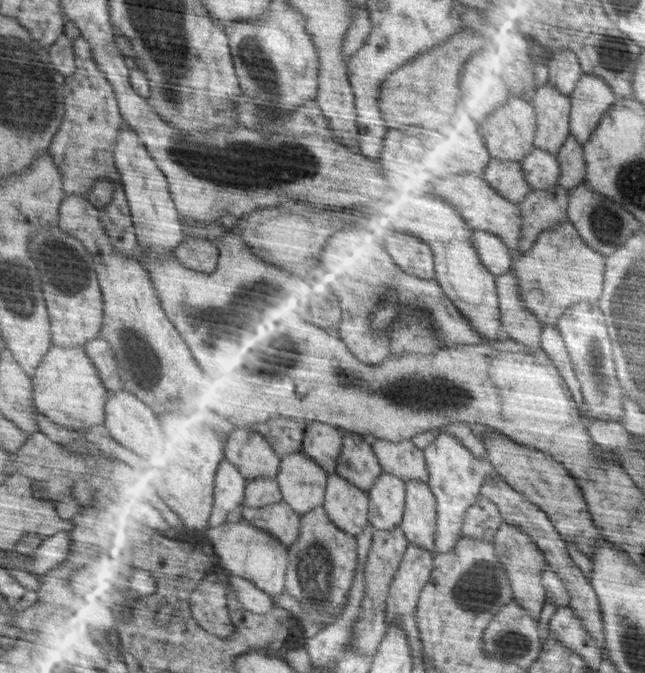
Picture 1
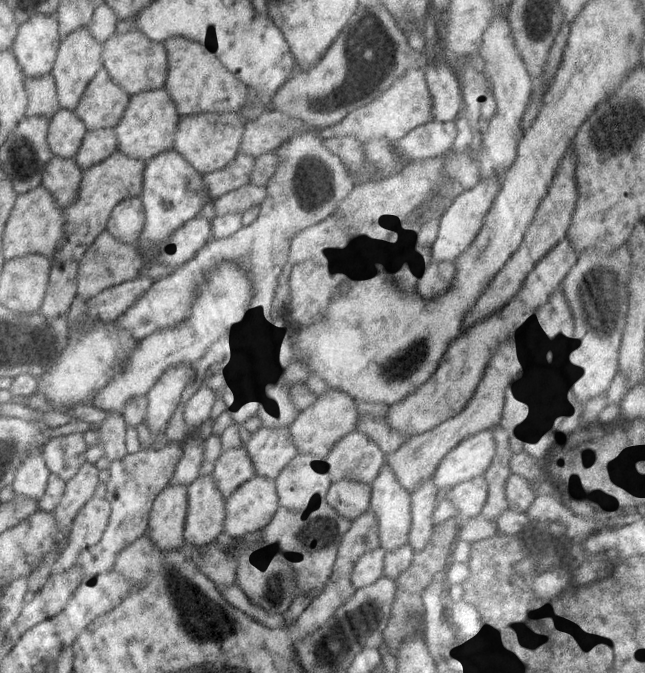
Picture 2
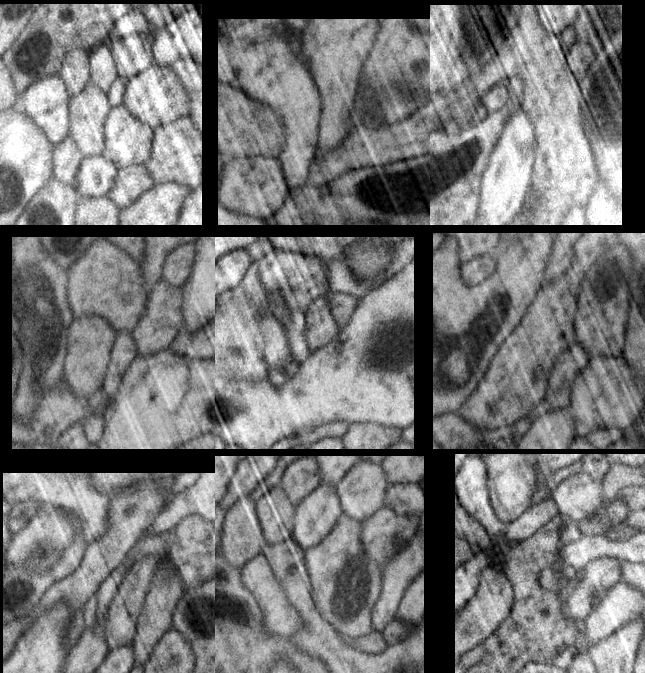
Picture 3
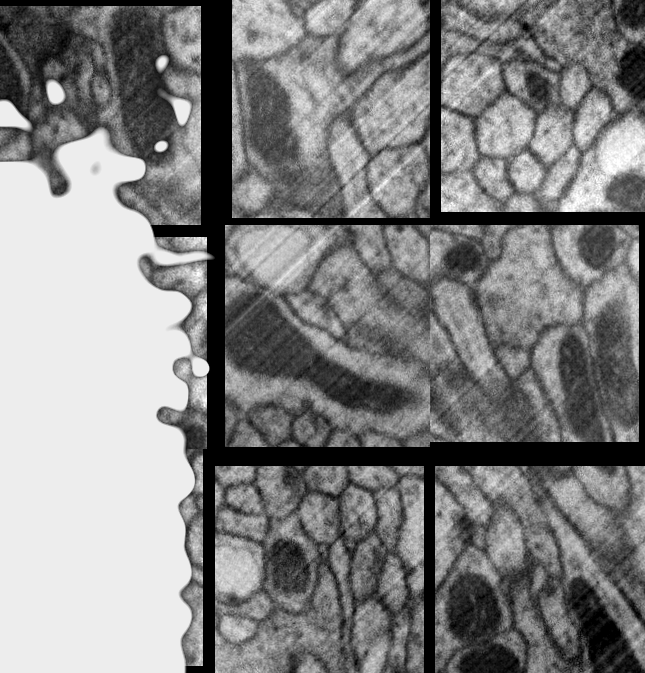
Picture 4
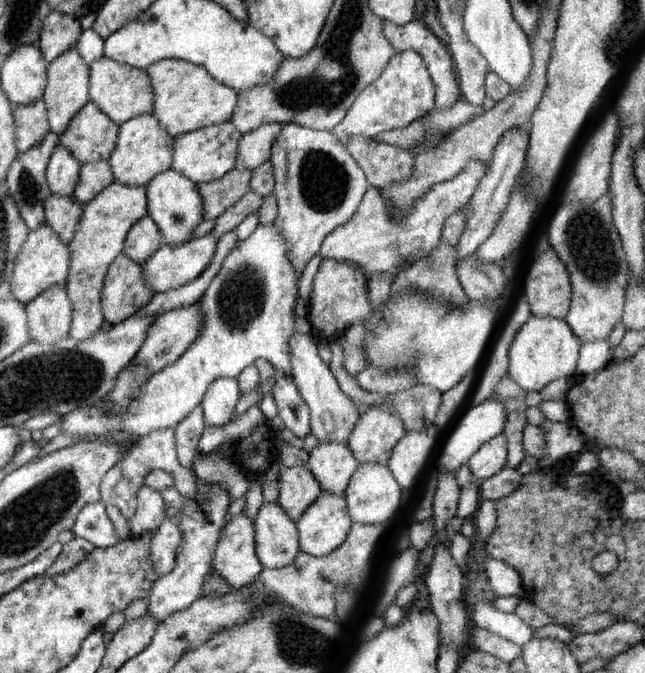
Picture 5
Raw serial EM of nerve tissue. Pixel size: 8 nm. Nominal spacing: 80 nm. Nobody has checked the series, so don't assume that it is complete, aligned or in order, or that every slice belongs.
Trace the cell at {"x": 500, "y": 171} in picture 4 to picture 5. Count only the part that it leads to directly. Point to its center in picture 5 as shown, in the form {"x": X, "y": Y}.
{"x": 94, "y": 178}

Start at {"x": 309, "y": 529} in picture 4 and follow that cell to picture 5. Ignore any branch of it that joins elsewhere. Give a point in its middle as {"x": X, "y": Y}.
{"x": 324, "y": 528}

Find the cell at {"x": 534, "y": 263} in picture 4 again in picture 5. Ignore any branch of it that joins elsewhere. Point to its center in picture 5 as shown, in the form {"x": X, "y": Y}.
{"x": 43, "y": 262}

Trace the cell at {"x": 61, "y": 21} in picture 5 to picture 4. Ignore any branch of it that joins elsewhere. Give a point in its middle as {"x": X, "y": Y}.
{"x": 574, "y": 79}

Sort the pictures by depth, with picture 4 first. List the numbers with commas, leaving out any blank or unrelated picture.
4, 1, 3, 2, 5

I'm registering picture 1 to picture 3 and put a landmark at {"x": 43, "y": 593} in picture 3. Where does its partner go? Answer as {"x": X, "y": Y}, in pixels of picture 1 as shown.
{"x": 633, "y": 562}

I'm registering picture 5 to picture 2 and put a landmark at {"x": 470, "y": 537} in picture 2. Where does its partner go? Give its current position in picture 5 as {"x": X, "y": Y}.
{"x": 500, "y": 494}

